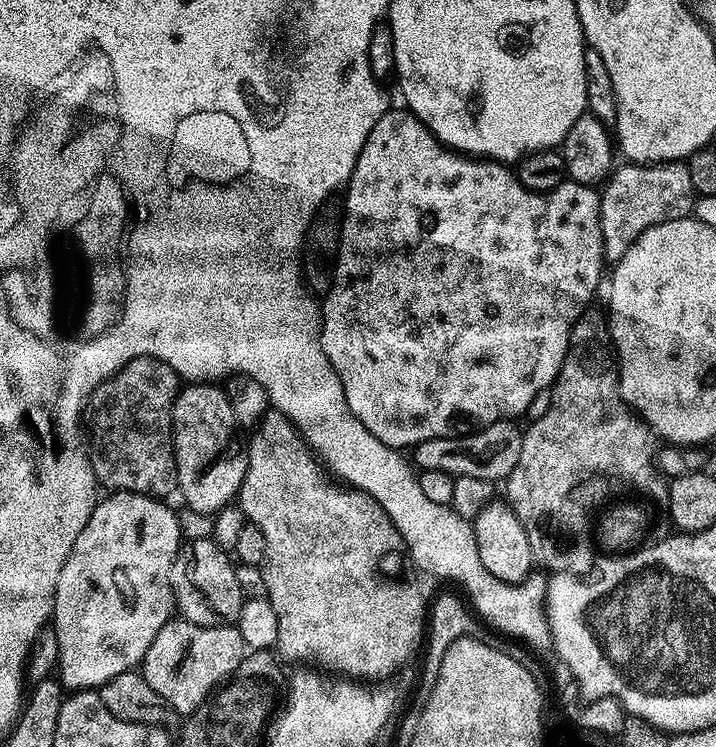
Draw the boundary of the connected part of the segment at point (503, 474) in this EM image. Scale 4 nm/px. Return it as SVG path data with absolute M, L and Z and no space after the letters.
M511 419L496 420L492 424L477 428L475 432L469 432L466 436L430 438L426 442L418 442L411 449L411 463L420 472L442 470L454 477L466 475L491 482L503 481L518 464L518 454L522 454L524 433L512 424L515 423Z

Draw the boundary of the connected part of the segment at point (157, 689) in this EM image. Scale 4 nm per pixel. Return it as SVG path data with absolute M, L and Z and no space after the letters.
M173 618L150 642L150 650L146 650L142 661L142 675L154 694L162 694L168 705L186 718L213 695L217 686L227 681L245 655L244 639L233 625L202 626Z

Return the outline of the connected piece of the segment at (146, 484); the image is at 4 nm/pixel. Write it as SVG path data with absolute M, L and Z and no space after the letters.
M139 356L124 364L116 375L92 391L90 407L86 412L86 428L90 433L90 459L101 489L112 492L137 492L143 496L168 498L177 491L176 454L172 451L172 407L182 381L166 362L152 356Z

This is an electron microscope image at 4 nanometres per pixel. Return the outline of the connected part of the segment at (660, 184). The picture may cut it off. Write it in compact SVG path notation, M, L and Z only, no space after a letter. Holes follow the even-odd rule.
M624 162L609 175L600 192L600 225L604 255L615 262L630 250L633 242L650 226L693 215L697 199L690 182L690 170L684 162L633 164ZM620 168L620 169L619 169ZM605 187L605 188L604 188Z

